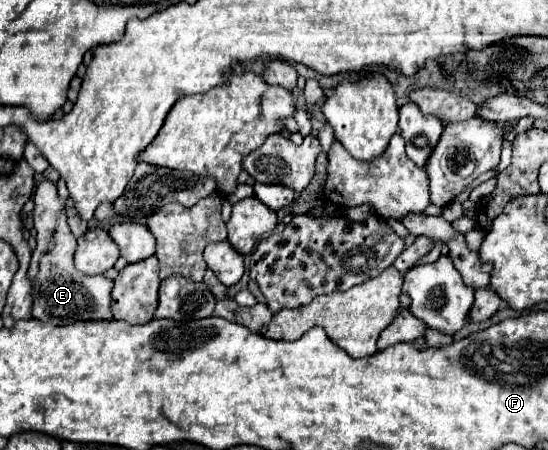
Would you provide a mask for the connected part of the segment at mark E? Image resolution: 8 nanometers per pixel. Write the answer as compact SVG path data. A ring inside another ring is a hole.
M41 181L35 187L35 209L33 221L37 233L37 247L31 255L29 279L33 287L33 311L31 315L43 323L51 325L67 325L73 321L97 321L97 319L113 319L111 315L111 287L113 281L103 275L85 275L75 269L73 253L77 247L77 239L73 237L65 207L57 197L57 187L51 181Z

